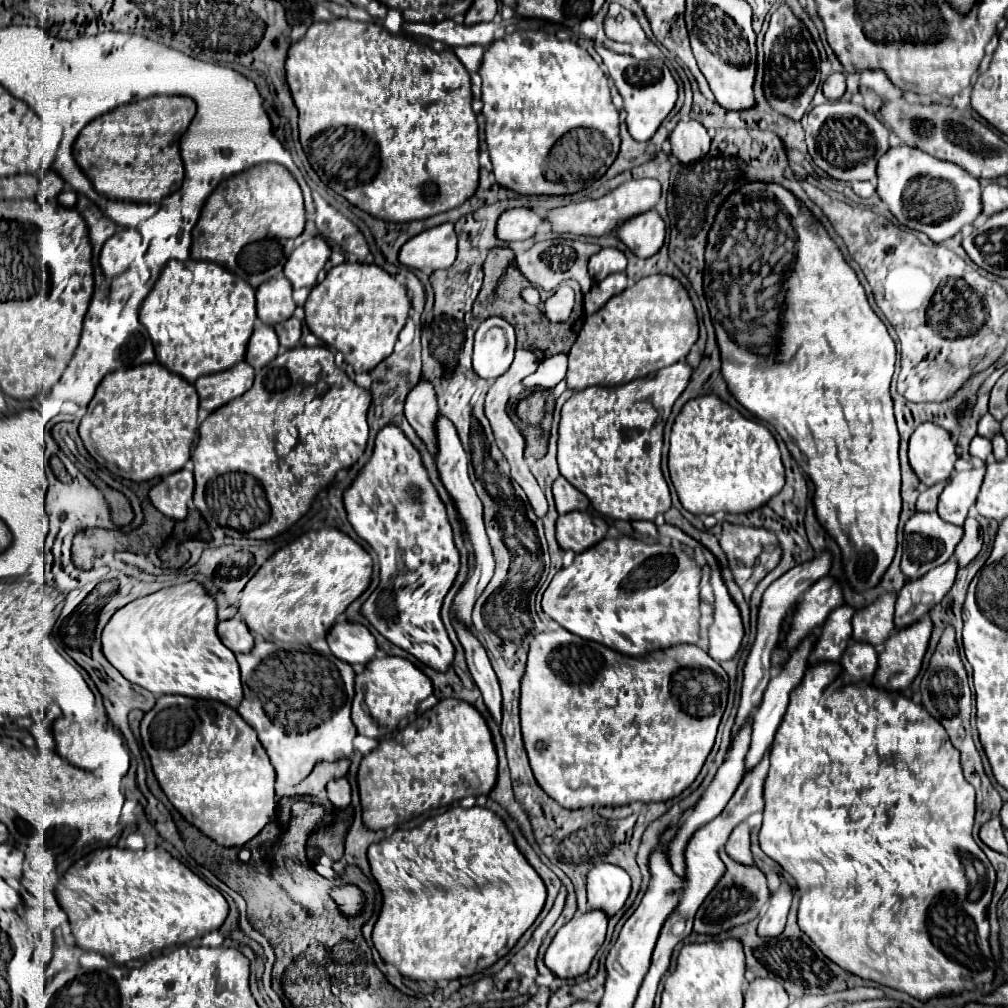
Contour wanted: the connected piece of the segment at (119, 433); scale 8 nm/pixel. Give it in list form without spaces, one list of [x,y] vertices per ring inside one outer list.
[[[149,362],[135,368],[111,372],[107,374],[107,378],[103,378],[93,400],[87,406],[87,414],[79,424],[79,436],[87,452],[109,472],[133,482],[145,482],[157,476],[179,472],[187,464],[197,432],[197,408],[199,396],[193,384],[177,374],[171,374],[159,362]]]

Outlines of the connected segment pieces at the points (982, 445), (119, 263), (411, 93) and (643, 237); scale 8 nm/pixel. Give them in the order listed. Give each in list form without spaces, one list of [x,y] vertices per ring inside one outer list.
[[[975,436],[975,438],[971,440],[969,454],[971,454],[971,456],[975,456],[975,458],[981,458],[981,460],[985,460],[985,458],[991,454],[991,442],[989,442],[987,438]]]
[[[125,230],[111,236],[105,242],[101,250],[101,258],[99,258],[99,264],[105,276],[115,278],[123,274],[131,266],[139,246],[141,246],[141,234],[137,230]]]
[[[339,18],[335,22],[315,22],[309,26],[303,40],[295,42],[287,54],[287,82],[299,108],[299,134],[303,150],[319,174],[319,178],[337,194],[347,198],[353,206],[361,208],[363,212],[383,218],[387,222],[411,222],[411,220],[425,220],[429,216],[453,210],[467,202],[477,186],[479,186],[479,126],[477,116],[473,112],[473,92],[471,92],[471,78],[465,66],[459,62],[451,48],[435,50],[429,46],[421,46],[415,40],[407,38],[405,34],[391,34],[377,22],[359,22]]]
[[[649,210],[627,220],[617,228],[617,234],[627,244],[627,248],[639,258],[655,256],[665,244],[665,222],[657,210]]]

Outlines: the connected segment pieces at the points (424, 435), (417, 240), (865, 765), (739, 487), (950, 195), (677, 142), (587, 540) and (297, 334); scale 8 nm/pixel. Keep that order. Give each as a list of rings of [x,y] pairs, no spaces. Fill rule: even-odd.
[[[419,382],[405,402],[405,418],[411,428],[423,440],[431,456],[435,458],[435,418],[437,418],[437,400],[433,386],[429,382]]]
[[[441,224],[405,242],[399,252],[401,264],[417,270],[449,268],[457,258],[457,234],[453,224]]]
[[[823,662],[811,666],[807,668],[803,682],[791,692],[787,714],[783,716],[783,722],[775,734],[771,750],[771,768],[765,780],[765,810],[763,826],[759,830],[761,850],[771,860],[775,860],[787,874],[793,876],[801,892],[797,924],[827,960],[863,980],[901,990],[921,1002],[961,994],[963,990],[973,992],[981,988],[985,982],[991,982],[997,968],[989,946],[987,922],[987,906],[993,898],[995,888],[995,870],[989,858],[973,840],[975,790],[971,790],[971,784],[963,778],[959,766],[959,750],[949,742],[945,728],[923,706],[915,704],[911,698],[905,698],[901,692],[877,690],[871,684],[851,684],[843,690],[829,688],[825,692],[825,688],[835,682],[839,672],[839,664]]]
[[[715,394],[693,398],[693,400],[689,400],[689,402],[683,406],[683,410],[679,412],[679,416],[675,418],[675,424],[673,424],[669,442],[671,442],[671,448],[669,448],[669,476],[671,476],[671,482],[673,482],[675,490],[677,490],[677,496],[679,496],[679,502],[683,504],[683,508],[689,510],[689,512],[695,514],[695,516],[699,516],[699,514],[705,514],[705,516],[707,516],[707,514],[715,514],[715,512],[719,512],[719,510],[723,510],[723,512],[751,512],[751,510],[757,510],[757,508],[763,506],[769,498],[773,498],[775,494],[779,494],[781,488],[783,488],[783,484],[785,484],[785,468],[783,468],[783,464],[781,464],[779,446],[777,446],[773,434],[771,434],[763,424],[745,418],[739,410],[731,408],[727,402],[723,402],[723,400],[721,400],[719,396],[715,396]]]
[[[889,148],[877,164],[877,176],[877,194],[883,202],[887,202],[893,216],[907,228],[927,234],[933,242],[953,238],[953,234],[961,232],[965,226],[973,226],[983,212],[981,186],[977,178],[967,174],[967,170],[951,162],[931,158],[917,148]],[[903,194],[917,194],[917,198],[913,200],[913,196],[909,198]]]
[[[689,120],[689,122],[677,124],[677,128],[669,136],[669,142],[673,148],[673,156],[677,156],[679,162],[687,164],[709,152],[711,138],[699,122]]]
[[[571,512],[557,518],[557,542],[563,550],[583,552],[607,536],[607,522],[589,512]]]
[[[289,318],[287,322],[275,326],[275,332],[279,336],[279,342],[285,350],[295,348],[299,338],[301,338],[301,320],[299,318]]]

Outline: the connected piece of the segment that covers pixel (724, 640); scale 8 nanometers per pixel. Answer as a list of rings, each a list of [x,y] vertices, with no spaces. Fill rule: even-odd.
[[[715,570],[711,574],[711,586],[715,592],[715,608],[713,608],[713,624],[709,626],[709,655],[717,662],[731,660],[743,640],[743,622],[741,612],[731,598],[721,572]]]

